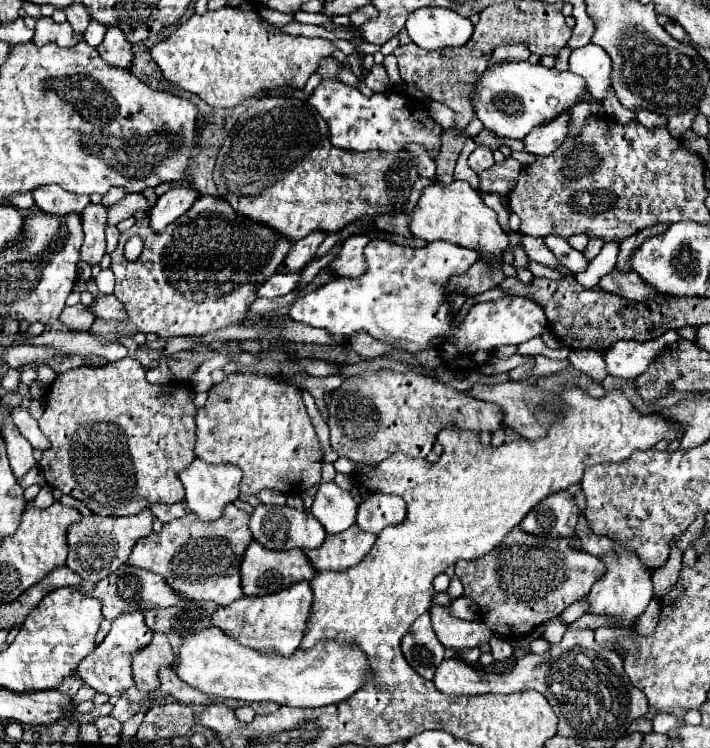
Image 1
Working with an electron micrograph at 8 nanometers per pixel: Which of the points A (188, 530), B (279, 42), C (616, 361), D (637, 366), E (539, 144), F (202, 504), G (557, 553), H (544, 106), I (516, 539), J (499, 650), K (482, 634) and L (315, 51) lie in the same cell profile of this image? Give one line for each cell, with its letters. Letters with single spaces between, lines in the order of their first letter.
A
B L
C D
E
F
G I
H
J
K

